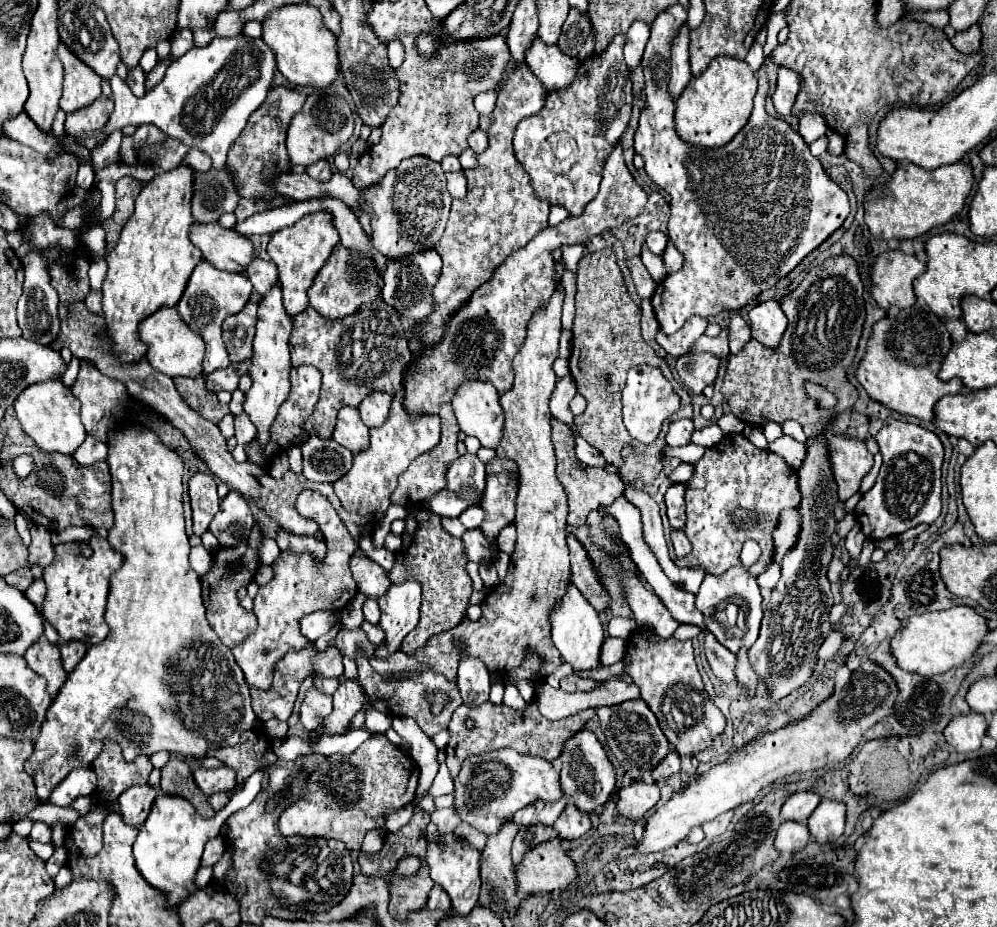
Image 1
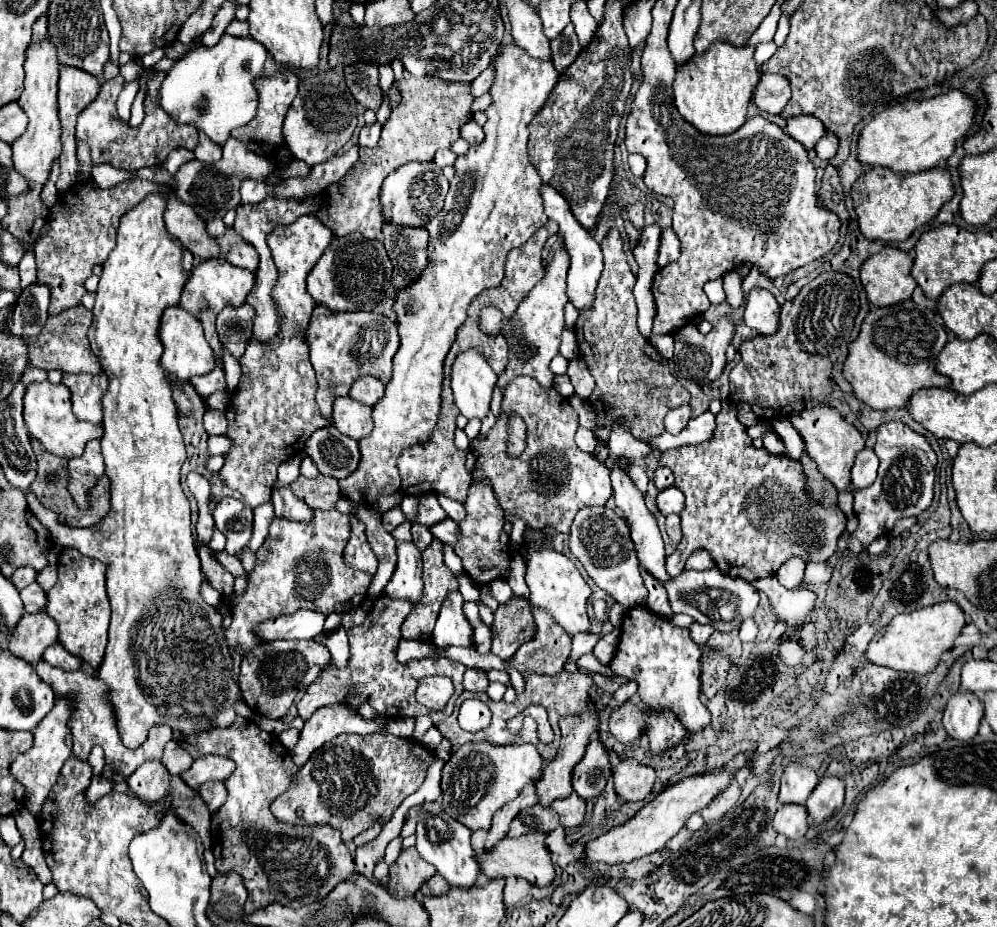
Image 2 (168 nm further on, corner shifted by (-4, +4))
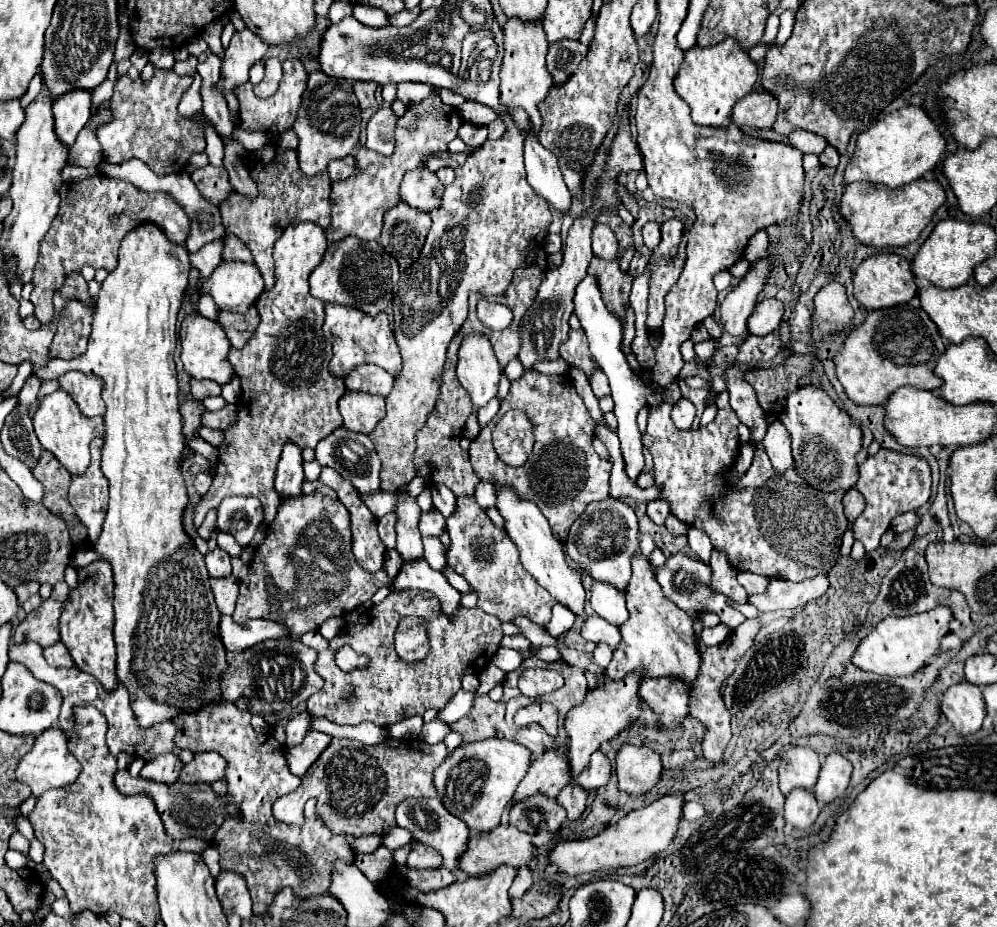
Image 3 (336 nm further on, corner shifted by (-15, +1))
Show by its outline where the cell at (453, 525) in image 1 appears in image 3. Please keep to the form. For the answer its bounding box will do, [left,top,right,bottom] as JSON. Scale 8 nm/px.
[378,514,396,548]

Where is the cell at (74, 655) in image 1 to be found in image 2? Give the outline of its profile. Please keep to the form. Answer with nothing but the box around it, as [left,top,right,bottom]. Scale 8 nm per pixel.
[43,643,83,669]

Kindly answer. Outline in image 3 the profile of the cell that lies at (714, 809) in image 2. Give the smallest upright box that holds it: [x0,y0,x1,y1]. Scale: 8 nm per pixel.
[690,618,760,768]

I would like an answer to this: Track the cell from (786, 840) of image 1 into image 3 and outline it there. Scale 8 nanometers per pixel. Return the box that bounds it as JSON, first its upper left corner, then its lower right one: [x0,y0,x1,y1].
[786,788,820,830]

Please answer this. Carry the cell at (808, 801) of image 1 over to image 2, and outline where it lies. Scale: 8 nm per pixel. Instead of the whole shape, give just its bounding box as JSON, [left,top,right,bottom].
[779,763,817,805]

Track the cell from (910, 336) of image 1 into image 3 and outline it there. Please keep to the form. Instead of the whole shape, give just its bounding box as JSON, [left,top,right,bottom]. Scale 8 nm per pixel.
[836,304,946,406]

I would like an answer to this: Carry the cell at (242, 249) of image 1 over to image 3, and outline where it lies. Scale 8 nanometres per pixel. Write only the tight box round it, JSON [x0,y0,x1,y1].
[30,174,190,324]

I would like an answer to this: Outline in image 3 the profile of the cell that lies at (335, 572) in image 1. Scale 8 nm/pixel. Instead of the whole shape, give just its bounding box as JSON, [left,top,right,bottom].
[232,492,390,638]

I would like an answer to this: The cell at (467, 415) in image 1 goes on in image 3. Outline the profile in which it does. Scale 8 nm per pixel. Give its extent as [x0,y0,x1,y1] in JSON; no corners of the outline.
[456,336,502,408]

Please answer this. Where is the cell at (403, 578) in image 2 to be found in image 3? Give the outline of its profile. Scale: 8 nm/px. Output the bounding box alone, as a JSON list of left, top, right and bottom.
[396,496,424,562]

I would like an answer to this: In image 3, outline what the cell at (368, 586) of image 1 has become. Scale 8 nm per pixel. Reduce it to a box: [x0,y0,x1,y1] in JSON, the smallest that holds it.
[320,468,386,572]

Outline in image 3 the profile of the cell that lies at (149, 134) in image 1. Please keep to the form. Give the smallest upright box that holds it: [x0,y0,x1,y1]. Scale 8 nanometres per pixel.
[96,68,206,176]

